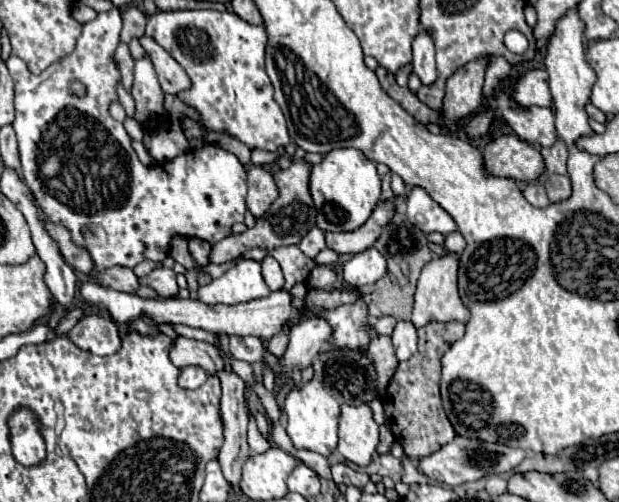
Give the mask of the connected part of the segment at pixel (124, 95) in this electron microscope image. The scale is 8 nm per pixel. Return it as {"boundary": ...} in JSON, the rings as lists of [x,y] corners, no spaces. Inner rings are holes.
{"boundary":[[[121,82],[117,86],[117,95],[119,98],[119,102],[123,106],[123,108],[125,105],[126,113],[134,113],[135,112],[134,100],[131,94],[125,90]]]}

